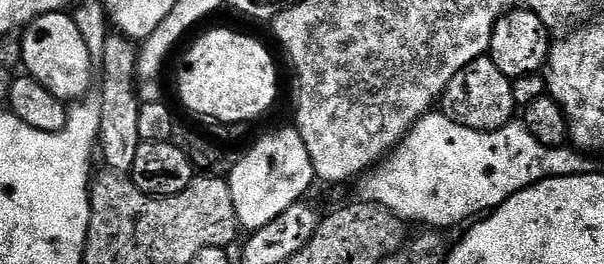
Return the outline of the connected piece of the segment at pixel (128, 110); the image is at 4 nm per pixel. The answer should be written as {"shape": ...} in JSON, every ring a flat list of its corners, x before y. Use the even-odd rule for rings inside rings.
{"shape":[[111,34,105,40,103,63,103,90,101,90,101,135,100,151,103,150,106,167,122,174,132,173,139,146,143,143,139,134,139,110,141,100,135,92,137,83,138,49,128,37]]}

